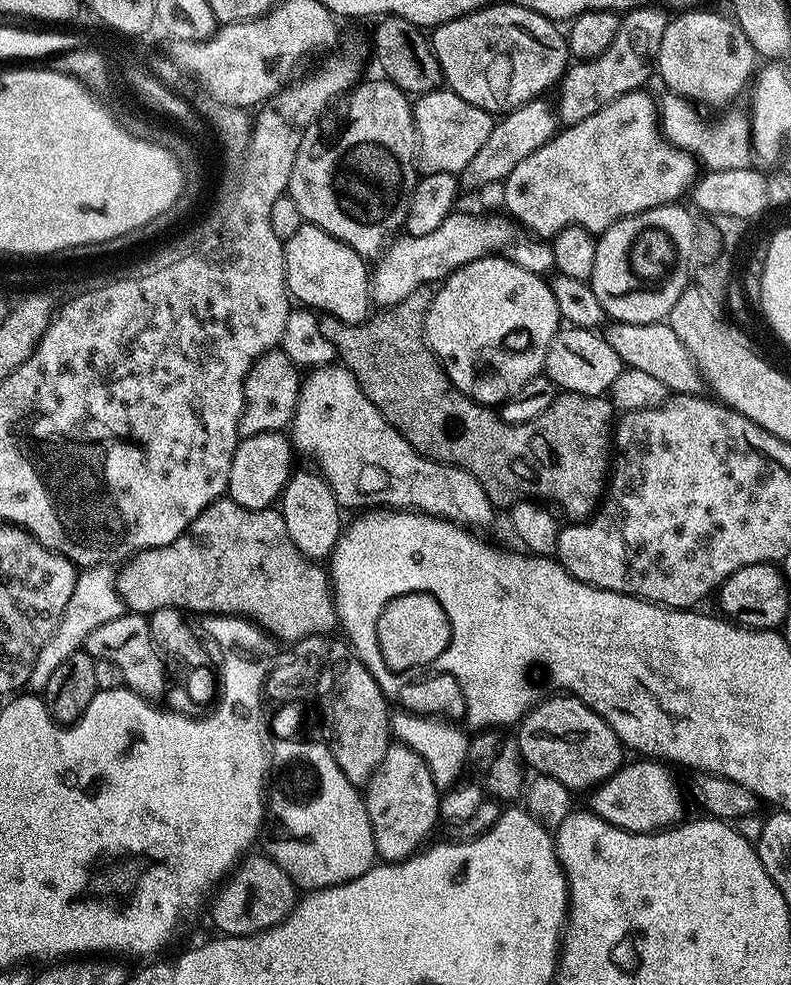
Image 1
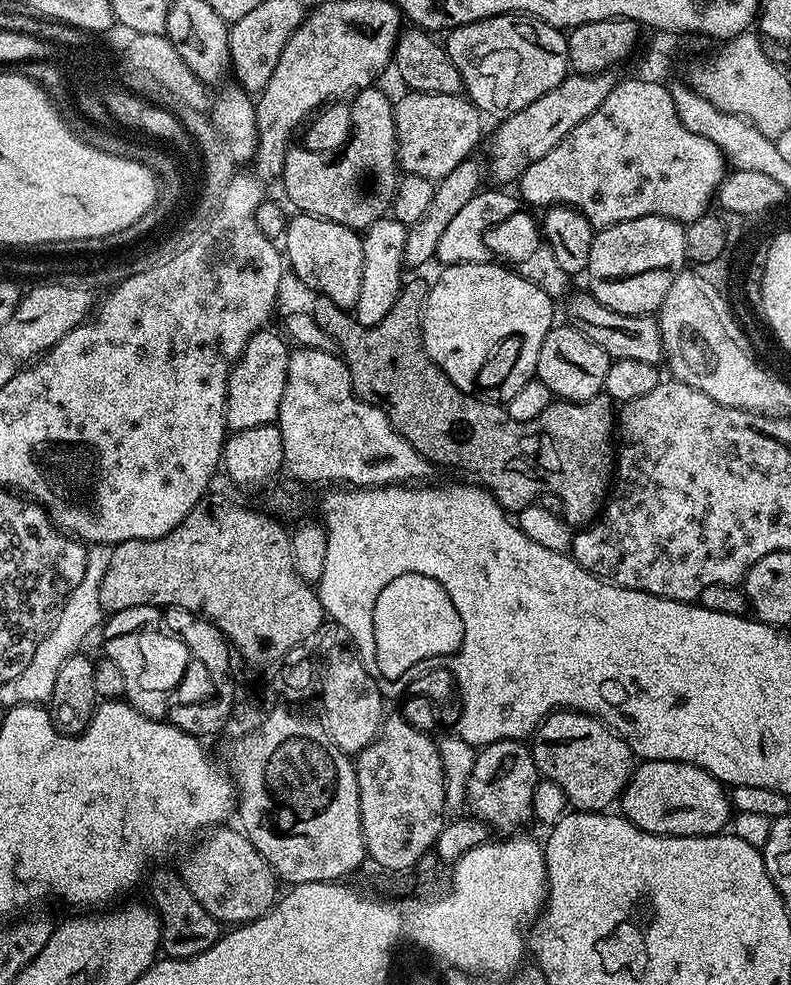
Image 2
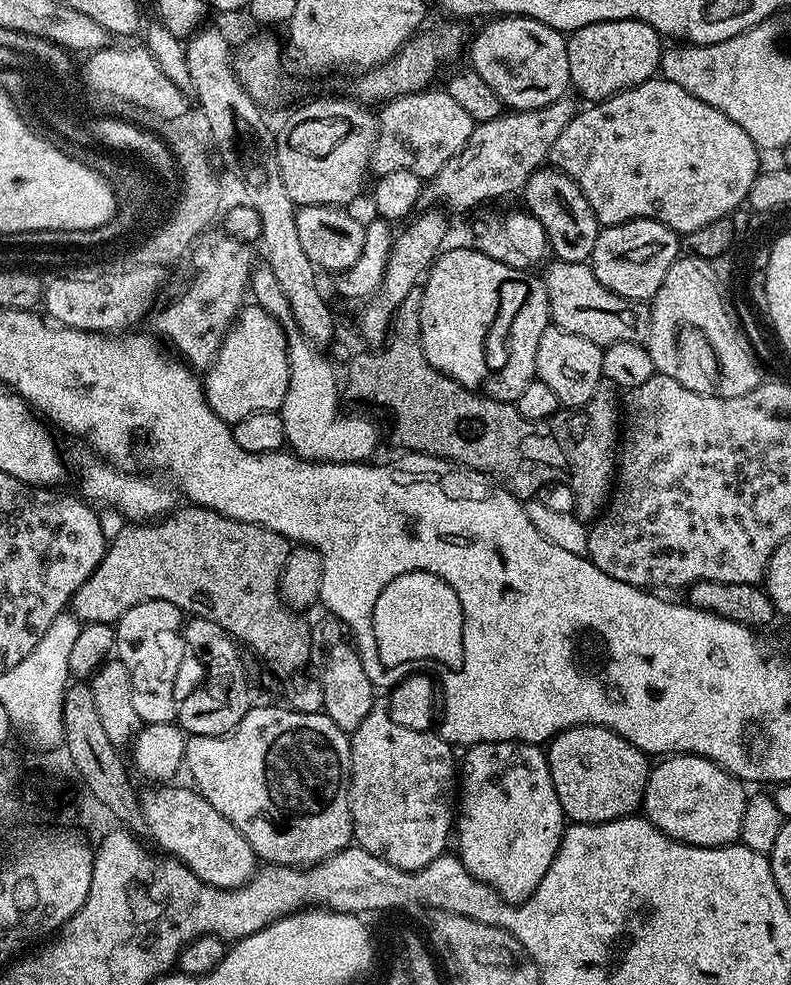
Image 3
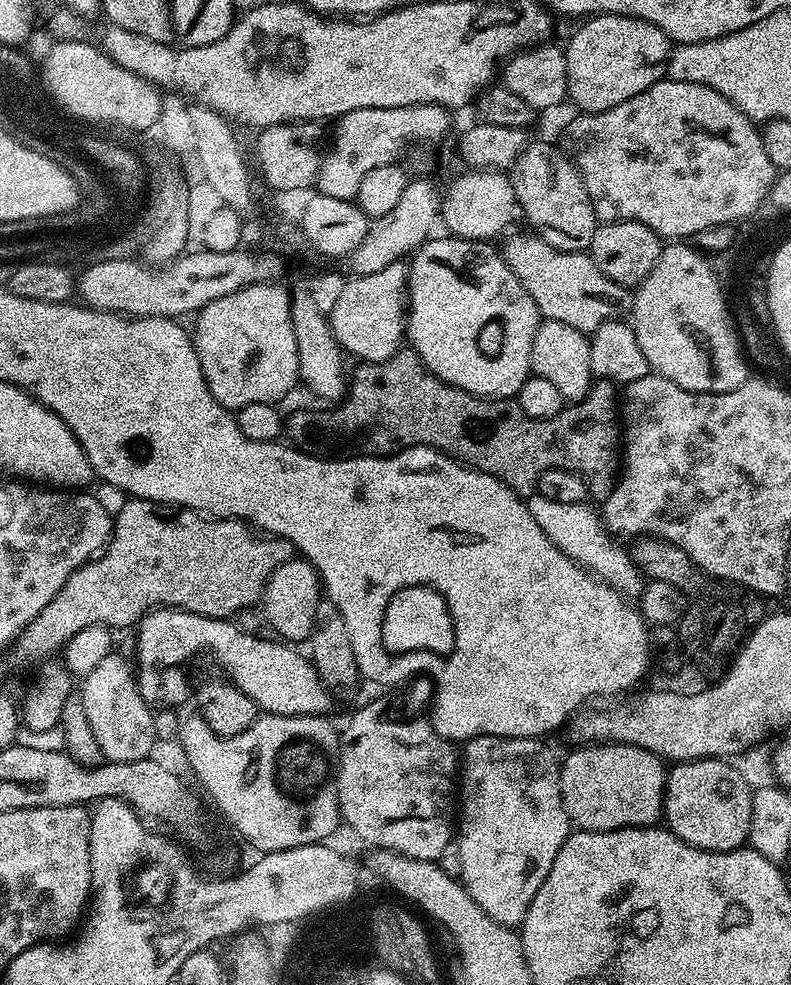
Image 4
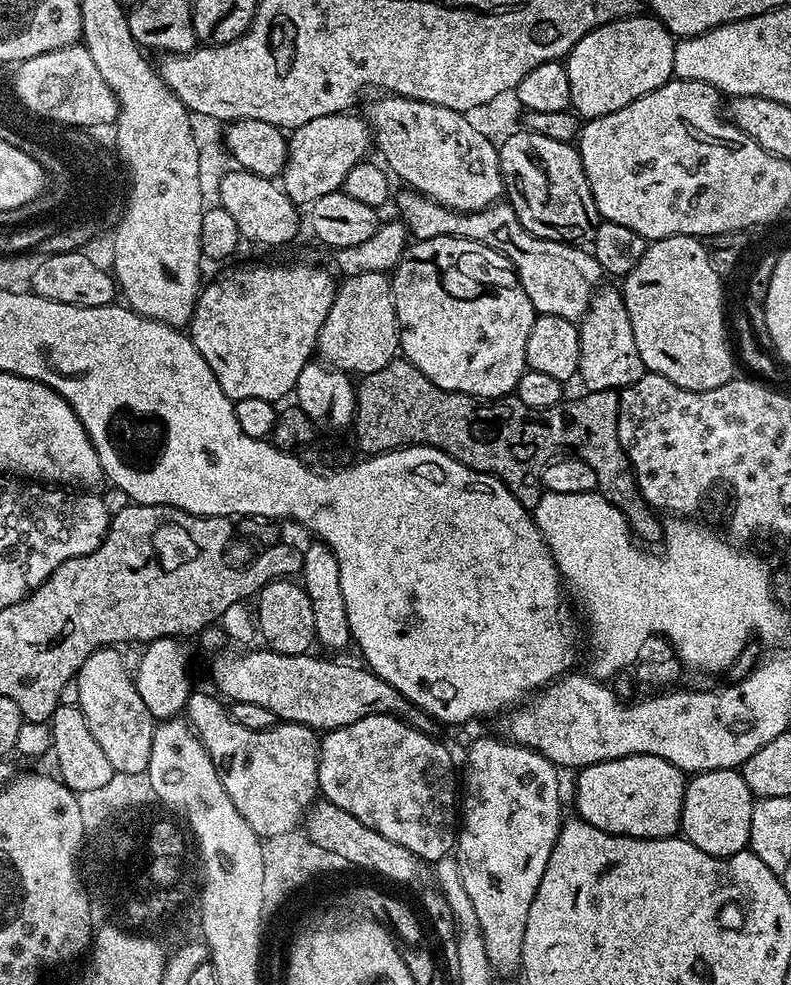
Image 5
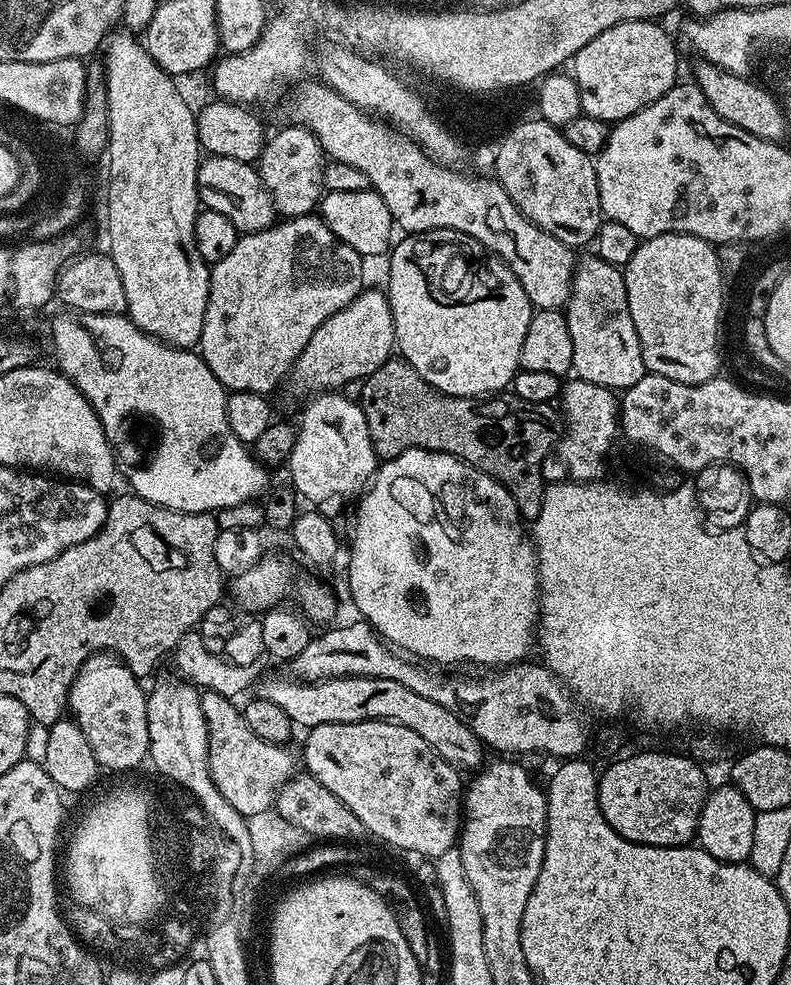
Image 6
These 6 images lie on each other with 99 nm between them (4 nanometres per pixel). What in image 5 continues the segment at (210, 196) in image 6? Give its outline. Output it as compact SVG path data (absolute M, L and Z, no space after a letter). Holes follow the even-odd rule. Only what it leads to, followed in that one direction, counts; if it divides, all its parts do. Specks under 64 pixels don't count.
M234 168L234 171L221 175L218 195L219 205L233 215L241 237L247 243L250 241L264 246L280 246L295 238L299 209L273 179Z

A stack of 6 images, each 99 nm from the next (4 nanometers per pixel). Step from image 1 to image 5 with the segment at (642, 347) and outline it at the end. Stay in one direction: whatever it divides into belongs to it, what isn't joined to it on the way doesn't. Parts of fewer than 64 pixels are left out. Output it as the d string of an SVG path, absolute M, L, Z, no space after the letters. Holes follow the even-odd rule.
M404 190L404 193L400 197L398 196L395 197L395 200L397 199L396 208L400 211L398 213L399 219L416 240L429 240L439 236L461 236L467 240L490 246L490 250L502 254L516 271L522 290L526 290L526 298L530 298L534 310L541 316L557 316L558 318L578 322L583 318L588 303L591 302L592 296L596 293L596 289L601 287L602 269L587 247L563 244L561 240L547 240L546 238L530 235L520 225L511 204L507 202L494 203L488 208L483 208L481 212L455 212L434 203L427 196L421 196L419 192Z

